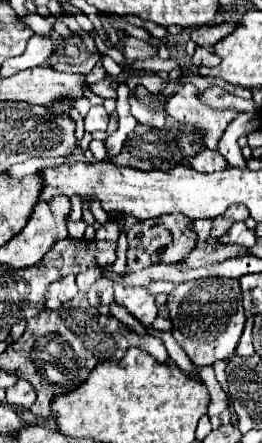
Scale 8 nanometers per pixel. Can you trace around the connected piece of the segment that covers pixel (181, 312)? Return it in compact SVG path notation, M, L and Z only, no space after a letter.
M203 278L203 280L191 280L185 284L179 284L171 294L169 294L169 314L173 322L173 338L179 342L179 346L185 350L185 354L191 358L195 366L211 366L217 360L229 358L237 342L243 334L243 324L245 324L245 310L241 302L241 286L237 280L231 278Z

